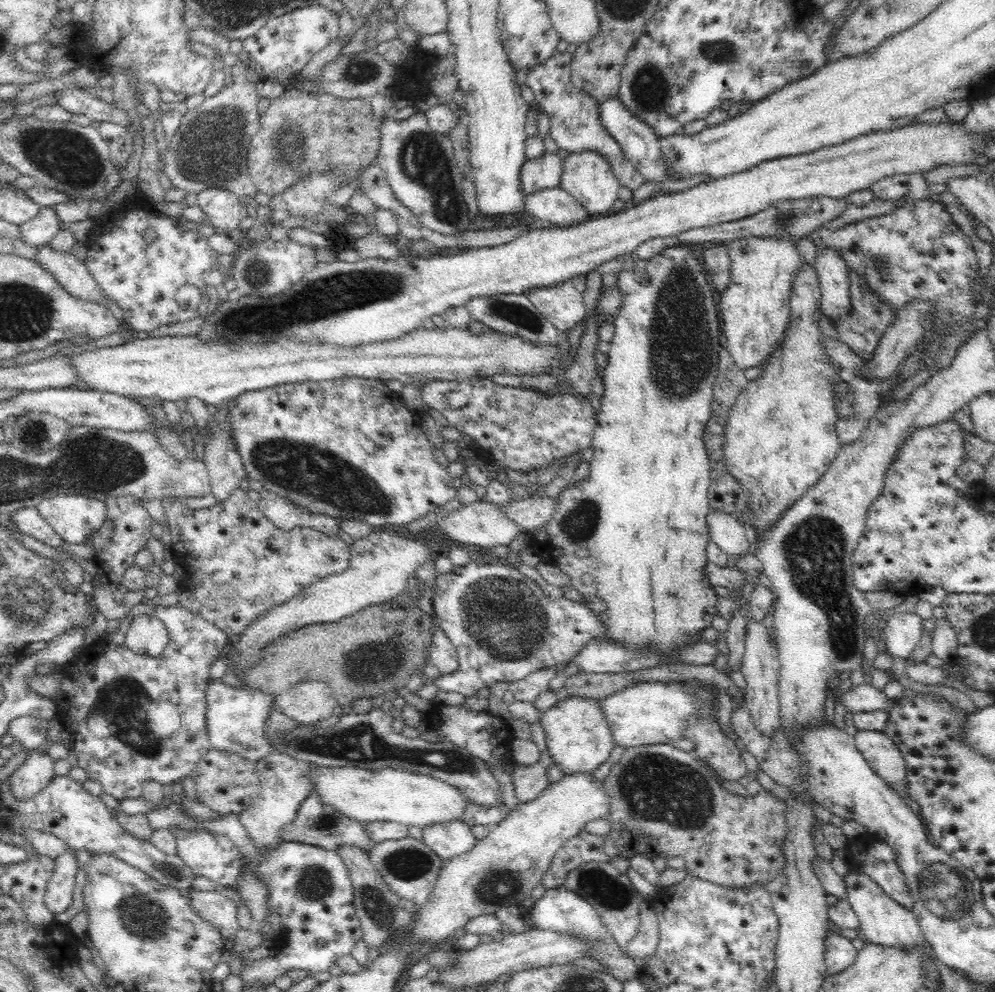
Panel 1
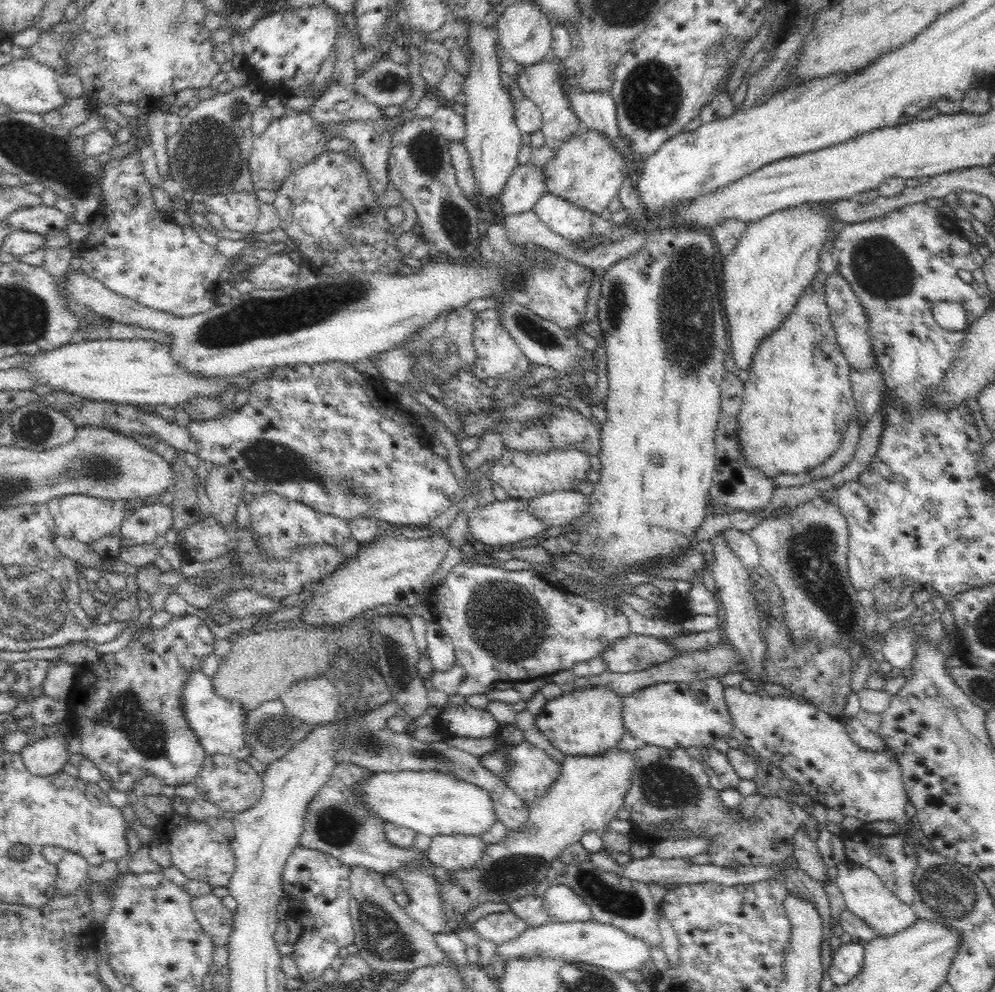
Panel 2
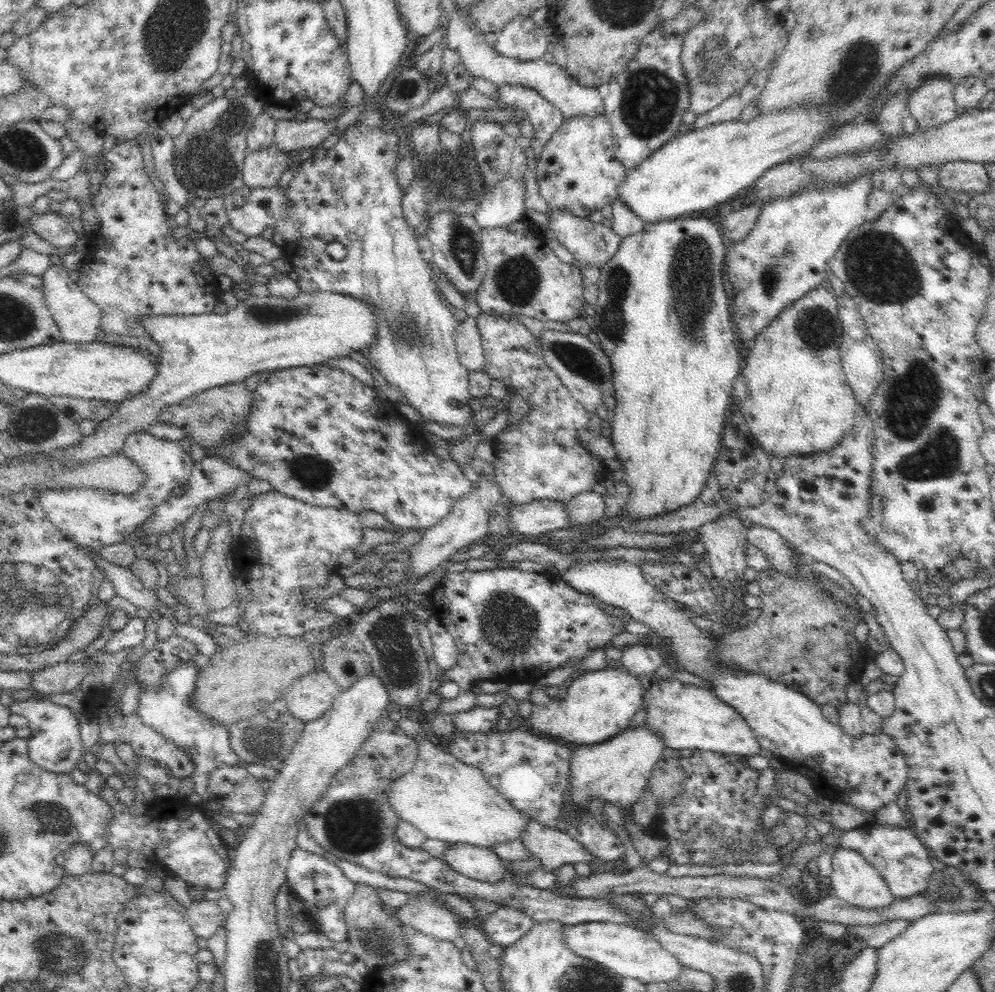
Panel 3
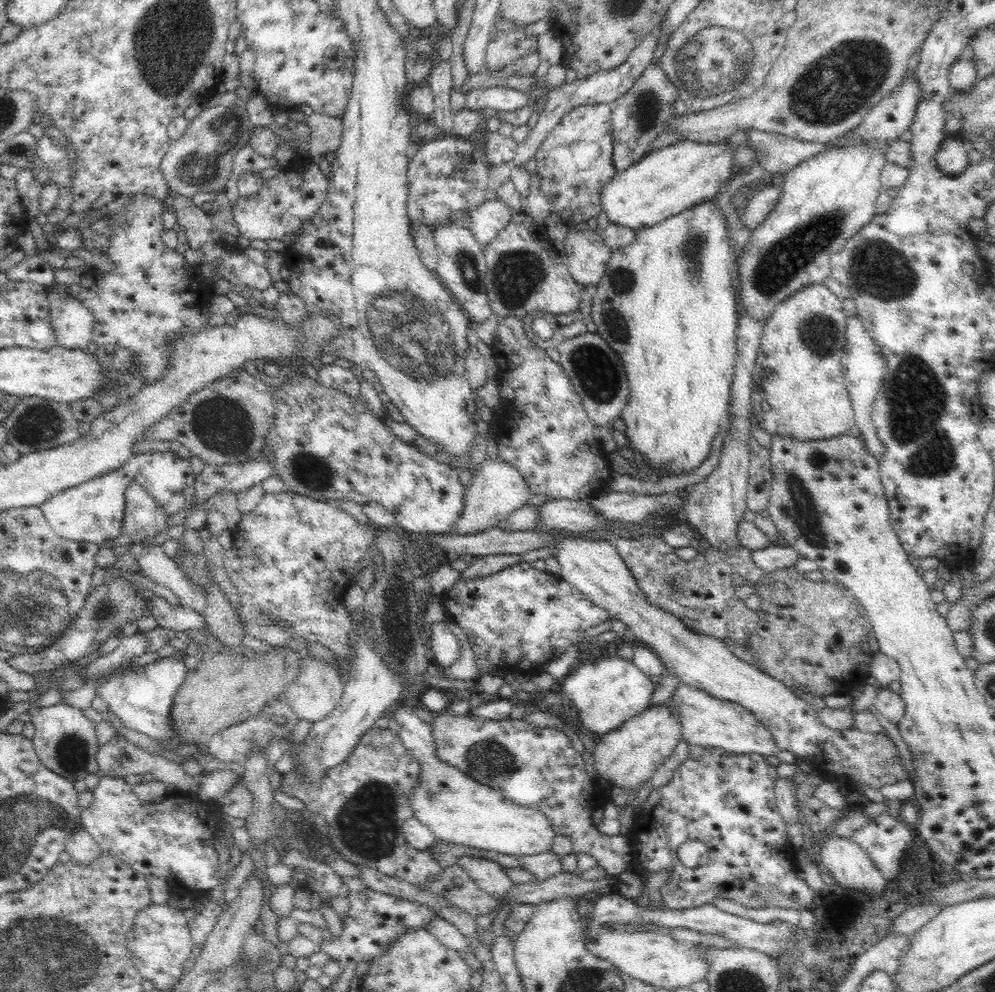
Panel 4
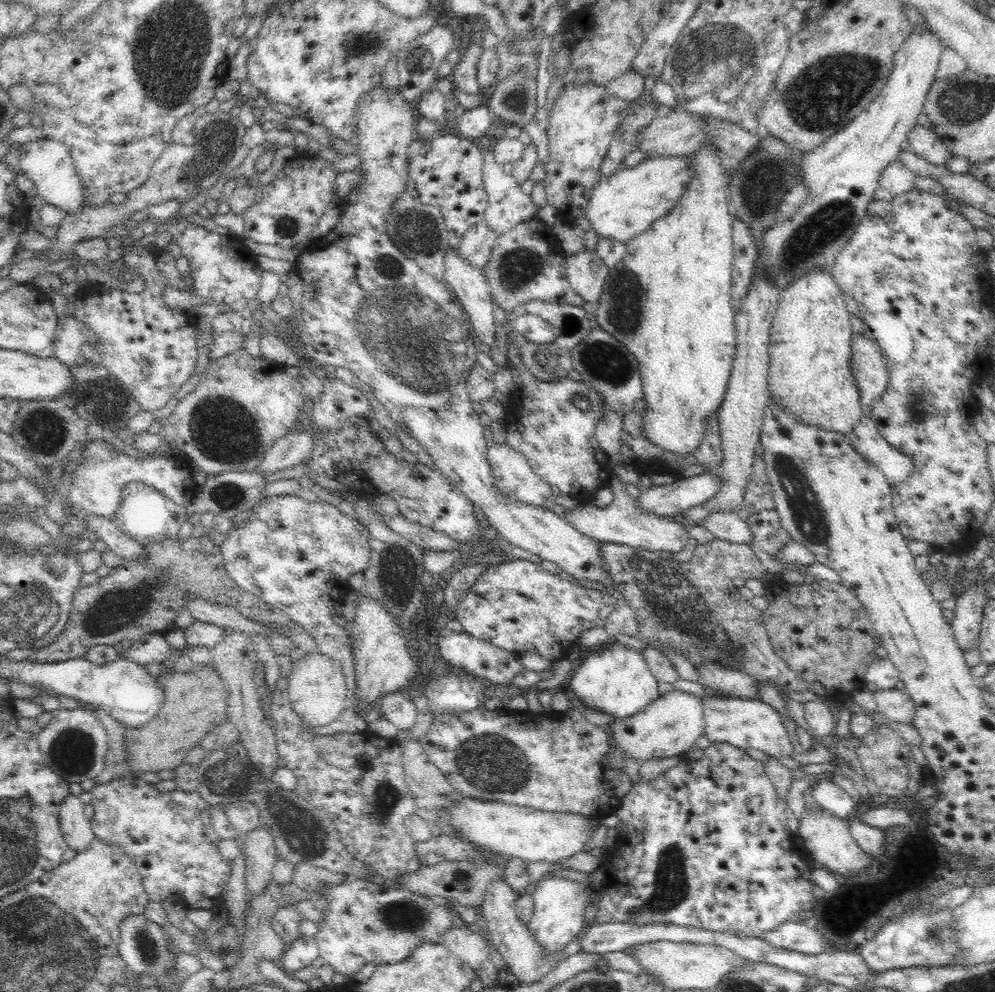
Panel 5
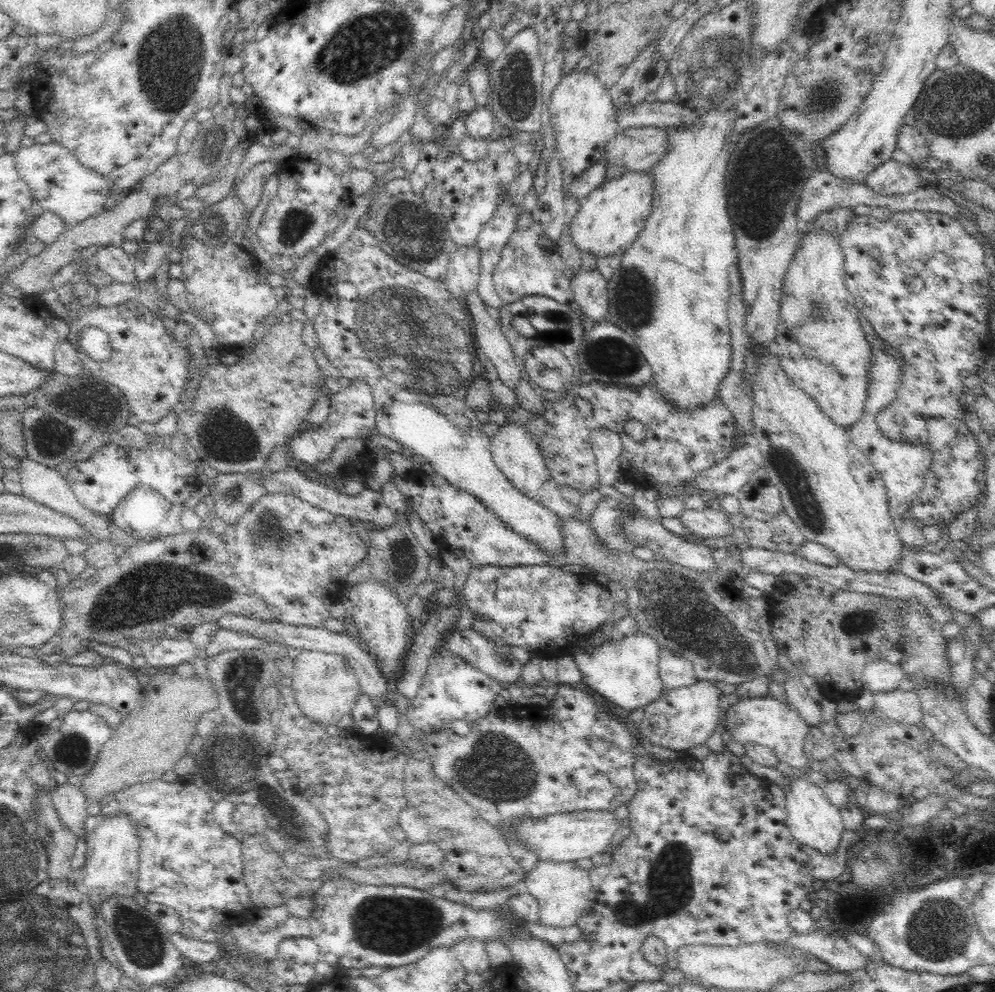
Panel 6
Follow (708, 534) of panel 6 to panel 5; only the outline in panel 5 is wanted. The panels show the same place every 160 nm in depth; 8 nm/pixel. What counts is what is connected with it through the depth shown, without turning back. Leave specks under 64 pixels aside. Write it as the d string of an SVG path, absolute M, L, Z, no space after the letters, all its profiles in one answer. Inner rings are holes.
M714 510L702 522L695 524L708 530L714 538L720 540L744 544L753 542L752 531L746 525L746 521L731 510Z

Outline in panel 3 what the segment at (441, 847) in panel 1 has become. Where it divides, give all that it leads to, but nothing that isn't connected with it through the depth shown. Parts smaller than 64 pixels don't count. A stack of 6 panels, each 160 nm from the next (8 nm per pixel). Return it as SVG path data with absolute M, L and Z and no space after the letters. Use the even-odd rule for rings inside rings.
M454 844L446 850L444 862L456 873L479 882L496 884L506 878L506 867L489 848Z

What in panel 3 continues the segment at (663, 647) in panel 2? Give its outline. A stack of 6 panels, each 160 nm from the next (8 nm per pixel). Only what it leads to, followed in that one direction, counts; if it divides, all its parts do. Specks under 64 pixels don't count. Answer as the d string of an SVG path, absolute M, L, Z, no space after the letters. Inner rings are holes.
M655 645L625 646L621 665L630 674L650 674L664 664L664 655Z

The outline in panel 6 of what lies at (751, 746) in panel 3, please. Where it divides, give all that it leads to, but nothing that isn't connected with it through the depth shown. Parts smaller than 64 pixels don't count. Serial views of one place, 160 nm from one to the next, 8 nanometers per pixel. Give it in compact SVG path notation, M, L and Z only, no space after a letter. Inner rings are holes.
M771 694L742 699L727 709L722 724L736 742L756 742L767 746L776 753L779 760L790 764L792 768L800 771L809 769L809 763L801 754L801 746L812 725L800 718L799 712L787 701L776 700Z

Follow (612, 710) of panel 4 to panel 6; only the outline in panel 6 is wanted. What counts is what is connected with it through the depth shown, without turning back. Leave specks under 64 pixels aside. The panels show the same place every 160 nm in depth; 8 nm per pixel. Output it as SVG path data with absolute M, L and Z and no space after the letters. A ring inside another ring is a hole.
M638 629L620 638L594 643L589 651L576 649L573 659L582 673L582 682L624 710L635 710L654 702L663 693L659 675L659 642Z

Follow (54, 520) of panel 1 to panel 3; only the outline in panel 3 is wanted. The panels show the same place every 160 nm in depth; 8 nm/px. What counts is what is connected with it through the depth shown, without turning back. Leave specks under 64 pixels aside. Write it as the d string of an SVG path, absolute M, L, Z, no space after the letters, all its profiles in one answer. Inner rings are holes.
M136 433L125 438L123 453L146 474L144 485L133 494L112 493L105 489L47 489L38 494L50 522L72 542L100 550L124 542L129 534L146 522L157 506L172 497L172 490L189 484L195 461L178 441L158 440L150 433Z

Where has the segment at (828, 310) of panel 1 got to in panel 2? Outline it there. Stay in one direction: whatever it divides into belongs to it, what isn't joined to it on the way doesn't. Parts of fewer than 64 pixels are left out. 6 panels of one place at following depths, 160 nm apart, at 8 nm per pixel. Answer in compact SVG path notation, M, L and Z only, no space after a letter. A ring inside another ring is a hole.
M838 273L823 276L823 283L826 293L826 302L829 308L830 320L835 328L837 343L843 351L844 357L849 362L851 370L868 372L877 365L876 356L868 334L867 320L864 316L859 298L855 295L848 281Z

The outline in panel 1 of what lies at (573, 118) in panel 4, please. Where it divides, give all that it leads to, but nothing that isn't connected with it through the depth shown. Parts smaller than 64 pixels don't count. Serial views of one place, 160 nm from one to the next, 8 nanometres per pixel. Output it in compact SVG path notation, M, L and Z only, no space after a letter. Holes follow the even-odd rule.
M586 150L569 153L562 160L562 174L558 187L568 191L589 212L590 216L609 214L612 204L617 200L617 192L621 187L610 163L599 152Z

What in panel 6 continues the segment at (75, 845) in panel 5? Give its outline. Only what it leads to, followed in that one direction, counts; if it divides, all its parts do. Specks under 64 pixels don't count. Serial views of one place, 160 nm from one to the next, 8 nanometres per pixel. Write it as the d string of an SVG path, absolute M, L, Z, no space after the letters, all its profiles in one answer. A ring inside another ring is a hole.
M69 782L56 784L52 791L52 802L60 816L60 823L70 829L78 838L85 838L84 822L86 814L86 800L82 791Z

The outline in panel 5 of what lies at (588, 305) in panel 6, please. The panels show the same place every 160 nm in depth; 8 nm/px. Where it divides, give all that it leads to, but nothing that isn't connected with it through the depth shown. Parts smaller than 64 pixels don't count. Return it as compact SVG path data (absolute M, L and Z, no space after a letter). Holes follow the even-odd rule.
M582 250L567 256L567 279L572 290L579 294L585 303L599 303L603 286L608 276L608 267L595 251Z

